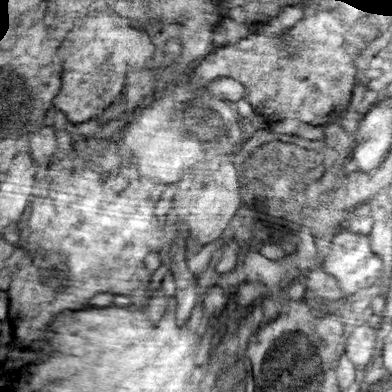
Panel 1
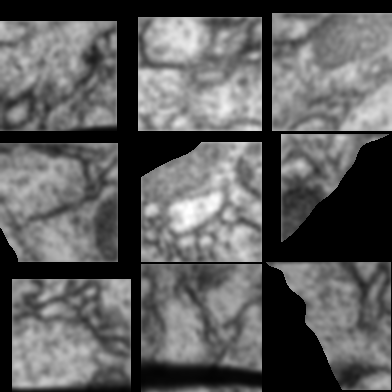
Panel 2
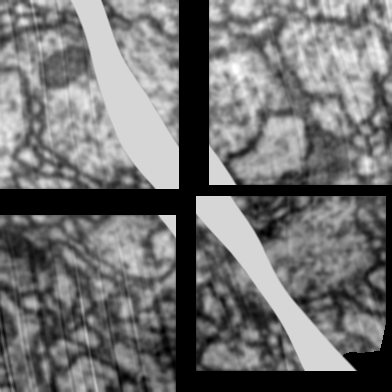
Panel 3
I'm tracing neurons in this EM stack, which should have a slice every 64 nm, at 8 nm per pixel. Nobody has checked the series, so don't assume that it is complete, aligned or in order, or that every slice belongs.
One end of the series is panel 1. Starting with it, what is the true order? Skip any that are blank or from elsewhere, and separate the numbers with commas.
1, 3, 2

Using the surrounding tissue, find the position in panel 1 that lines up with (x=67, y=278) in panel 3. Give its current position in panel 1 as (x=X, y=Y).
(x=248, y=265)

